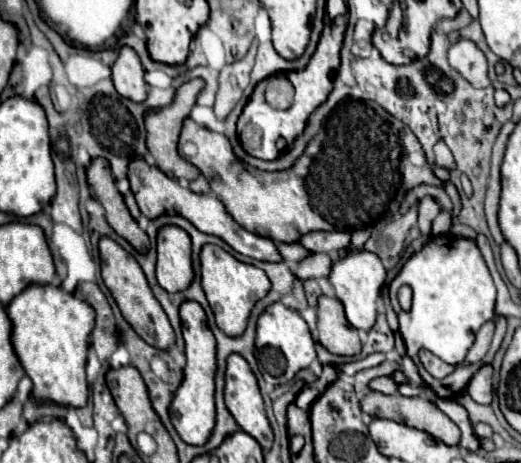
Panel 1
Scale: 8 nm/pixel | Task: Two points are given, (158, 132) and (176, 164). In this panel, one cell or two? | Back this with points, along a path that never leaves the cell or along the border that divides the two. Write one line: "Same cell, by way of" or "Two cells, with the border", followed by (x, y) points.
Same cell, by way of (169, 148)

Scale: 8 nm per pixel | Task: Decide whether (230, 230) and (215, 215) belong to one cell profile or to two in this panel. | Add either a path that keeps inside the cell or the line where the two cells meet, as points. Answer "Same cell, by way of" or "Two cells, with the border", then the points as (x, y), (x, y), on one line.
Same cell, by way of (228, 224)

